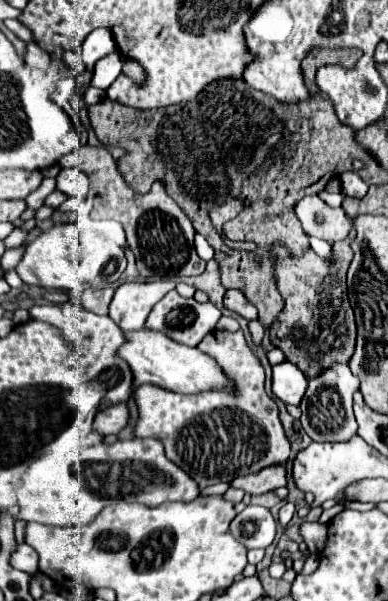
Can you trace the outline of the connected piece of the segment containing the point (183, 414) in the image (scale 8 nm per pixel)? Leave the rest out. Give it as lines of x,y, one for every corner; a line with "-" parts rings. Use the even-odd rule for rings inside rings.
214,330
198,348
222,364
224,372
238,384
238,394
222,396
222,392
204,392
202,396
178,396
154,384
142,384
134,392
138,406
134,436
160,440
166,458
188,472
200,488
230,482
236,476
254,474
266,466
284,464
290,458
290,440
280,422
276,402
264,390
264,368
242,330

